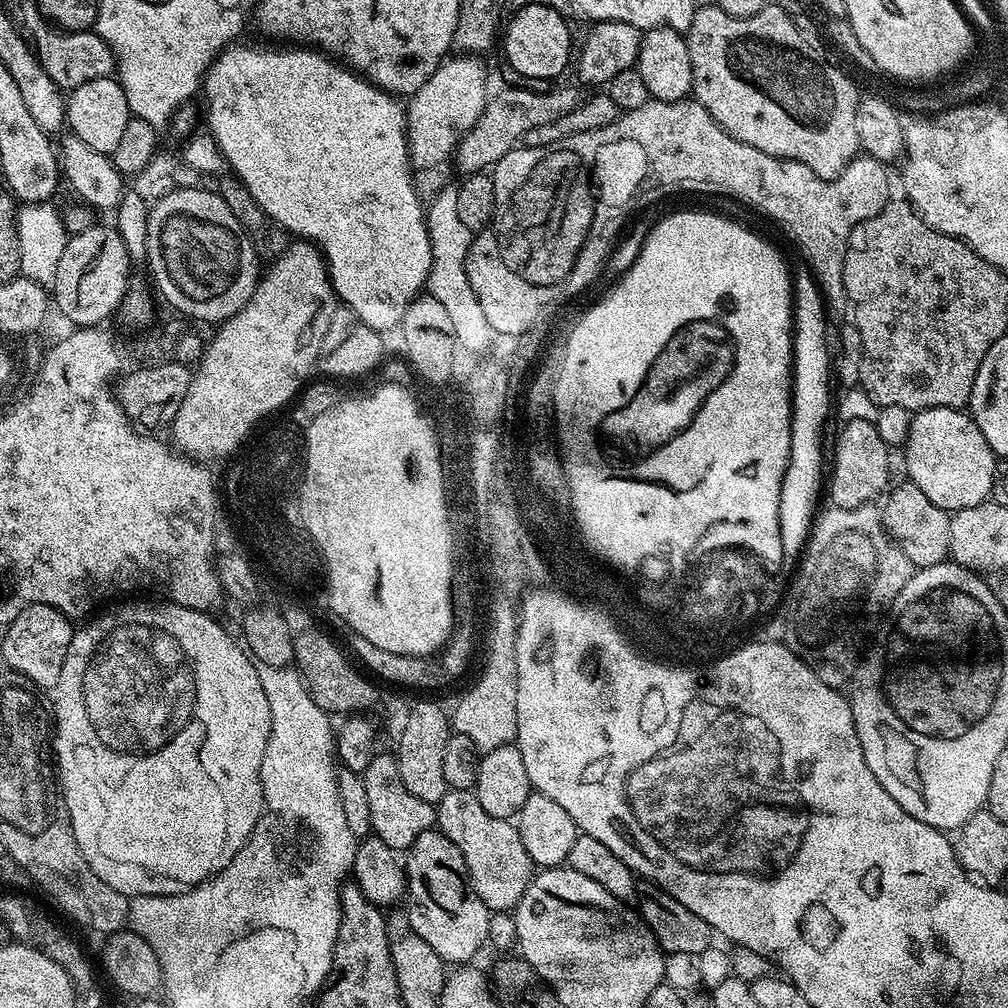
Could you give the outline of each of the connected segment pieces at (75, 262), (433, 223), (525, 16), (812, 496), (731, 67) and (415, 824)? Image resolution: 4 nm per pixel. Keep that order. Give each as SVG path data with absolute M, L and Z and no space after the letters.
M91 224L84 231L73 233L65 245L52 283L53 303L55 307L57 304L61 314L75 327L97 327L105 323L104 320L111 313L113 315L124 300L130 286L130 281L128 281L130 267L132 267L132 261L115 227Z
M456 186L444 188L432 204L427 205L428 237L432 247L432 265L426 285L427 295L438 298L442 307L448 311L450 322L454 325L456 343L463 348L484 348L488 344L488 327L486 314L482 314L482 306L478 303L478 296L470 290L470 278L466 278L466 254L472 245L474 232L466 228L465 223L458 218L458 194Z
M528 4L513 14L512 21L509 22L508 29L506 28L507 24L502 32L502 44L504 40L504 56L508 59L512 72L530 78L555 81L556 76L563 74L567 64L569 67L570 57L574 52L572 32L558 9L551 8L548 4Z
M801 266L794 272L794 335L792 338L792 429L790 430L790 458L786 466L786 474L782 478L782 494L780 495L780 555L785 565L795 565L801 559L808 543L817 515L816 499L820 496L822 484L822 446L823 426L829 423L828 403L832 400L832 392L828 389L830 380L830 360L828 364L828 328L824 325L826 317L826 301L820 291L815 276L807 267Z
M769 3L767 8L758 10L758 14L754 14L750 18L734 18L722 11L719 6L697 7L694 22L690 22L686 39L690 50L690 66L692 67L691 95L707 110L710 118L714 118L714 122L718 122L718 126L722 126L722 130L726 130L726 134L730 134L738 142L746 142L746 146L754 146L754 150L762 150L762 154L770 154L783 160L802 162L806 166L810 166L810 170L814 170L814 174L818 174L818 178L823 180L833 180L835 176L842 174L842 170L846 170L849 162L861 151L862 145L856 125L858 105L855 103L854 91L849 87L848 80L837 75L837 72L832 68L824 67L824 64L821 64L821 59L818 58L818 52L809 51L806 39L799 34L797 21L785 13L779 3Z
M377 751L376 757L366 766L362 773L367 805L370 806L371 835L382 838L386 846L400 854L412 845L418 834L433 831L436 822L436 810L430 802L422 802L422 798L410 794L402 783L402 774L398 770L398 762L391 751Z

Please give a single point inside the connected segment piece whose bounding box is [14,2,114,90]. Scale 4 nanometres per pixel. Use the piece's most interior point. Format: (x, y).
(72, 57)

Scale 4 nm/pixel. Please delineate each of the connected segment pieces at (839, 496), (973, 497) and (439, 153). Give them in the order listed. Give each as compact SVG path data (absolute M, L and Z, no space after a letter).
M850 420L836 434L831 503L838 508L857 508L883 497L888 484L888 444L871 420Z
M927 408L915 413L909 420L912 421L908 424L908 441L904 444L907 479L918 486L918 490L922 490L922 494L926 494L926 498L930 498L934 506L942 506L942 510L949 514L985 503L992 495L998 457L992 451L990 442L982 438L982 430L978 430L971 415L958 408Z
M456 54L445 59L407 101L408 159L413 169L438 167L455 153L460 139L478 122L490 99L488 72L480 60L483 59L472 54Z

